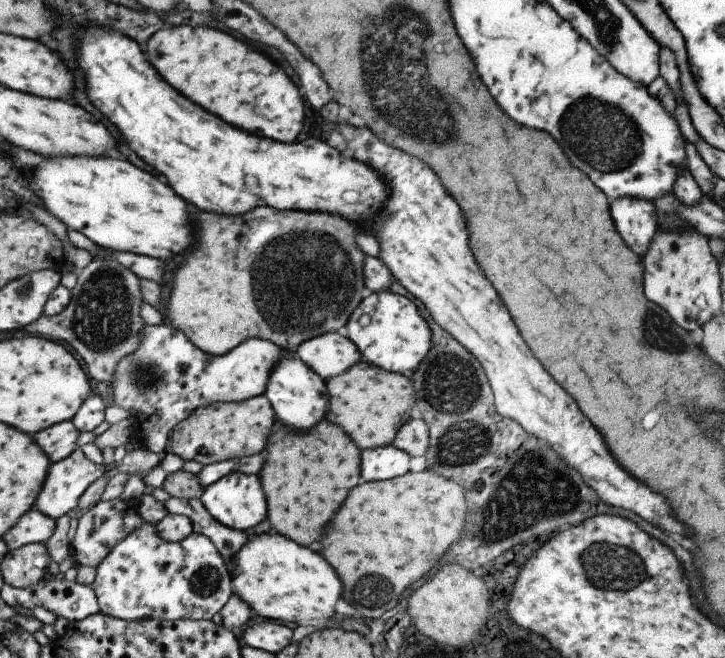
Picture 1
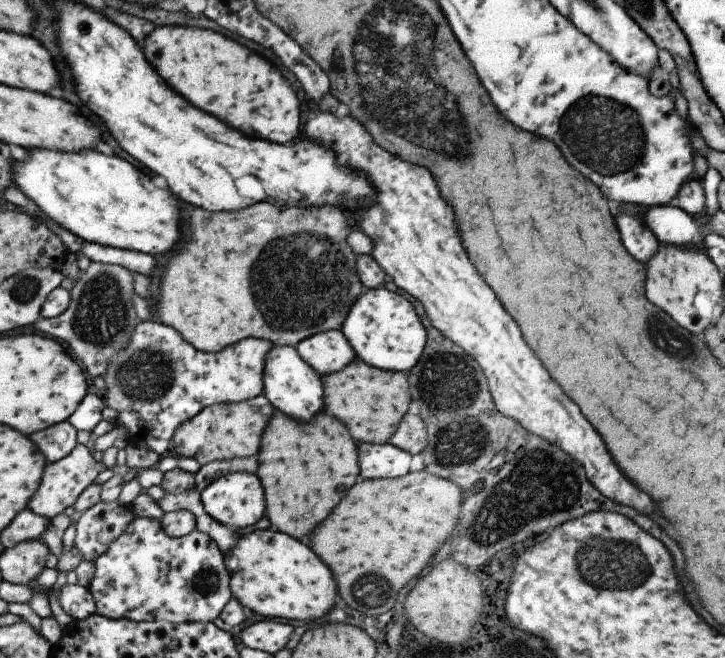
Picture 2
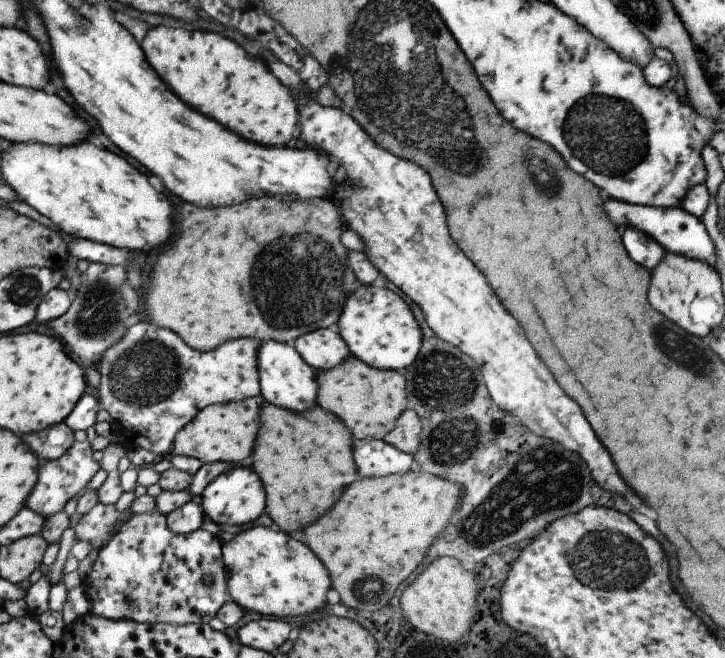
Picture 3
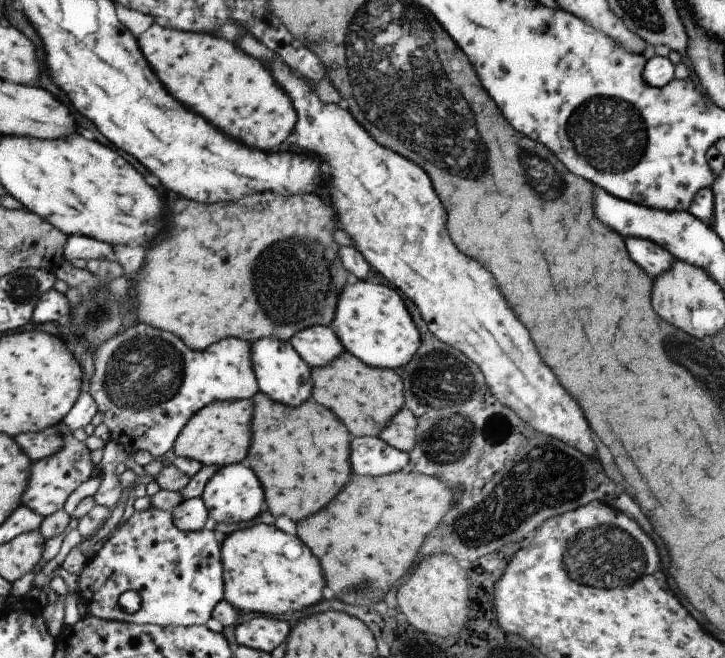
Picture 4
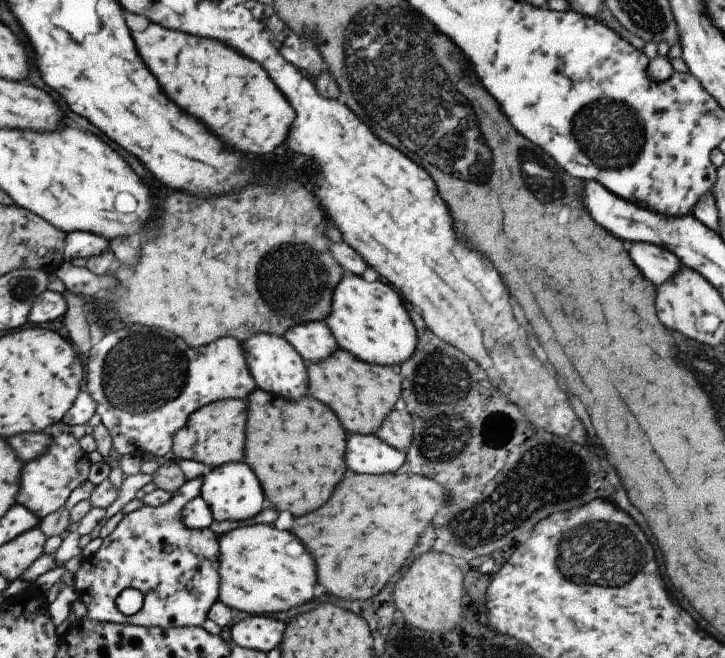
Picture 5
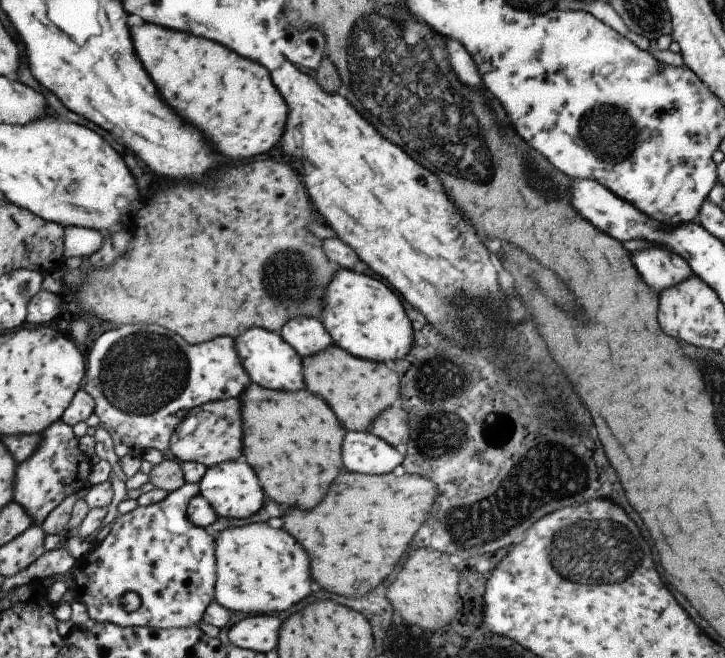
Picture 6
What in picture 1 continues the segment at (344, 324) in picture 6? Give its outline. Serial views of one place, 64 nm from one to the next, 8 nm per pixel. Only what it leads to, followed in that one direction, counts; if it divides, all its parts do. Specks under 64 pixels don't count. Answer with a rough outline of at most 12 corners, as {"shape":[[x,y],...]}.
{"shape":[[372,292],[345,330],[365,363],[406,376],[431,346],[413,302]]}

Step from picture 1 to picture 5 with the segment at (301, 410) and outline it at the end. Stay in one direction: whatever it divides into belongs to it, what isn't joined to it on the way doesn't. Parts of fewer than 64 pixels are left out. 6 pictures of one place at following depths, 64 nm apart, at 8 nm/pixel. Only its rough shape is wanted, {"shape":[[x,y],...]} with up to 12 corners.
{"shape":[[283,337],[240,342],[256,386],[308,395],[304,360]]}

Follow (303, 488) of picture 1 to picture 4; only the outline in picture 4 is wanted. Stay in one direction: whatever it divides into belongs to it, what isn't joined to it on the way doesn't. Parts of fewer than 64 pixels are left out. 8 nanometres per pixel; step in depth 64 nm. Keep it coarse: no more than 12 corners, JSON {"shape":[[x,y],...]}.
{"shape":[[253,395],[248,467],[293,522],[351,478],[345,425]]}

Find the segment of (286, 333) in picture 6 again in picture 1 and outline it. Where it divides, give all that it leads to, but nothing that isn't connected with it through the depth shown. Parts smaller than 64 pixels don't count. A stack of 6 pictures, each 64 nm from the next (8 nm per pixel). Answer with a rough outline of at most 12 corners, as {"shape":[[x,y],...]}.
{"shape":[[336,332],[302,342],[294,354],[323,380],[362,360]]}

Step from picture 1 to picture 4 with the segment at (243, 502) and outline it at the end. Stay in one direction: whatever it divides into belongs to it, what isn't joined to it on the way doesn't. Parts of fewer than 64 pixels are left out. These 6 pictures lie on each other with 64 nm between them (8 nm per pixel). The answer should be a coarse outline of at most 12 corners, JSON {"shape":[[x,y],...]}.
{"shape":[[246,463],[220,466],[200,497],[211,523],[265,510]]}

